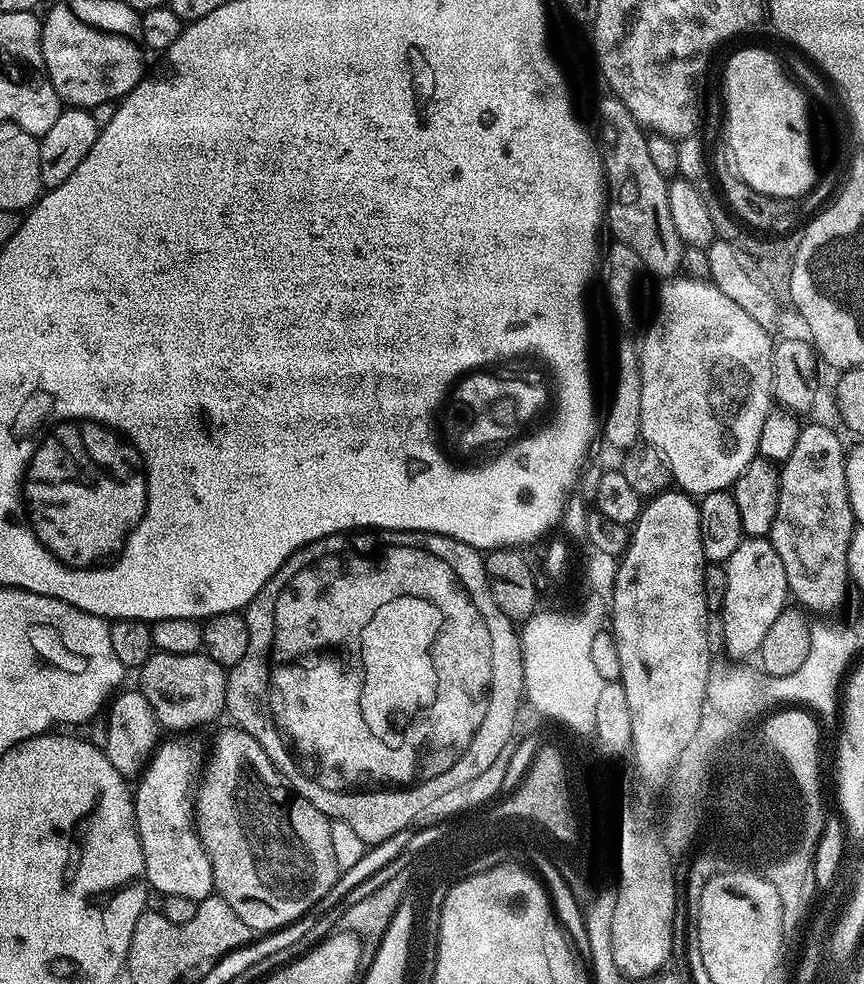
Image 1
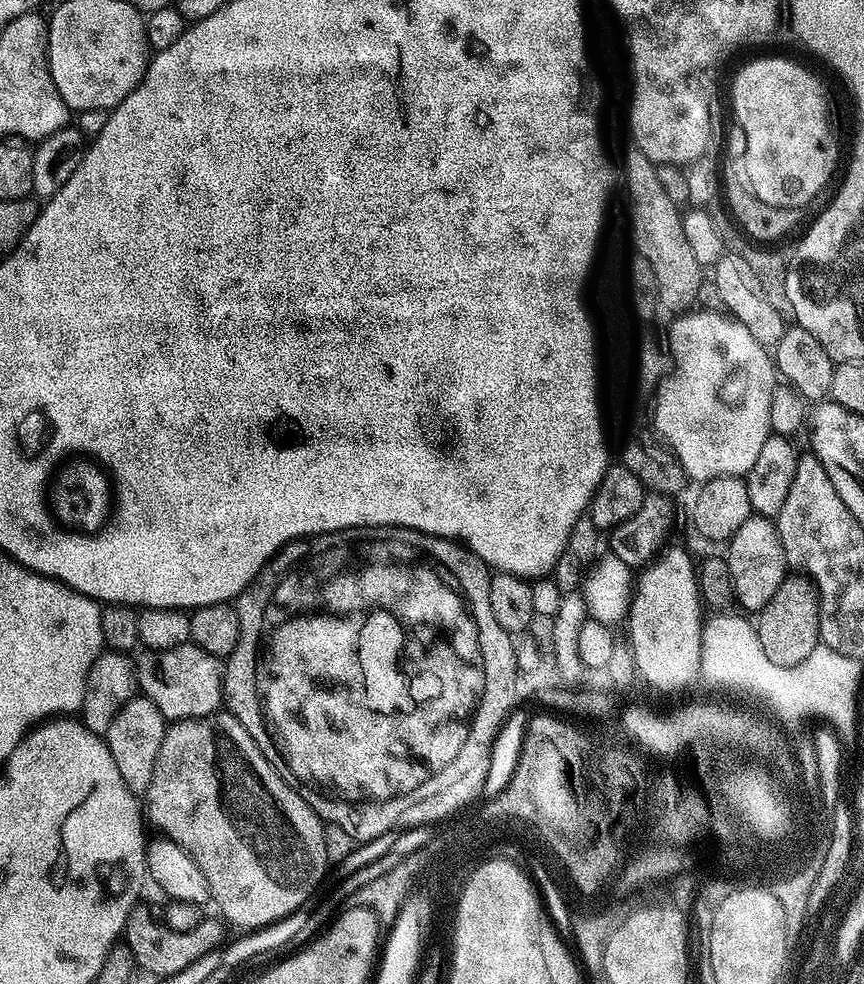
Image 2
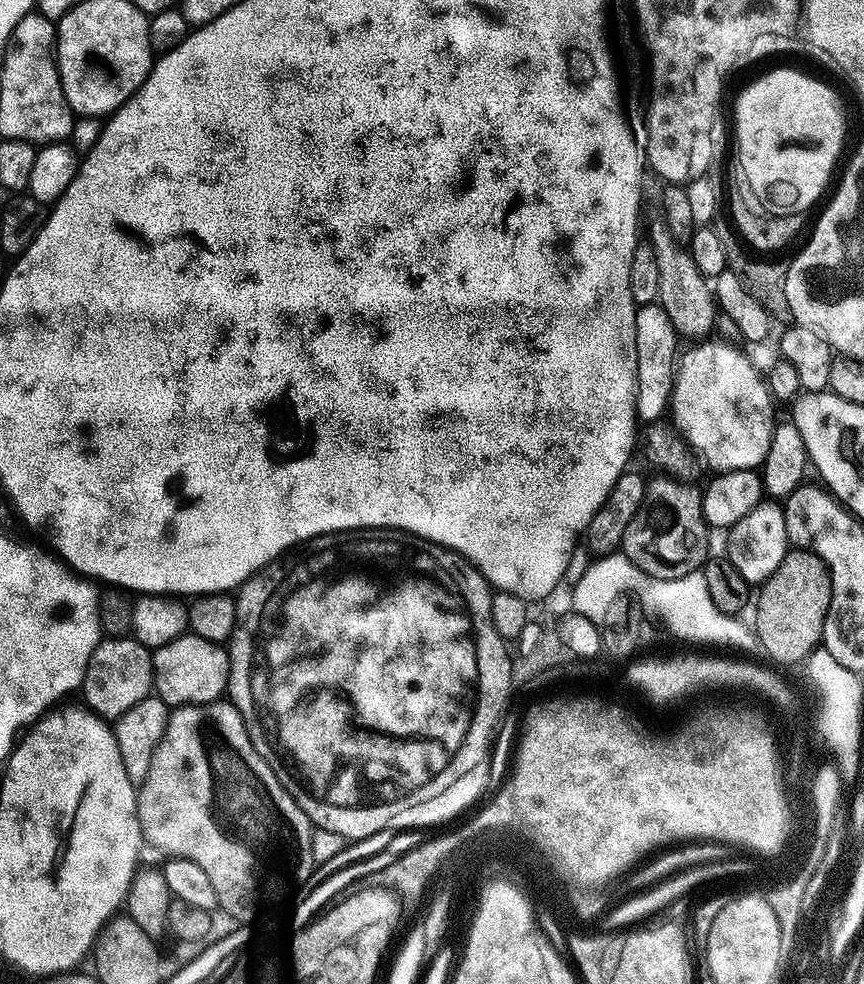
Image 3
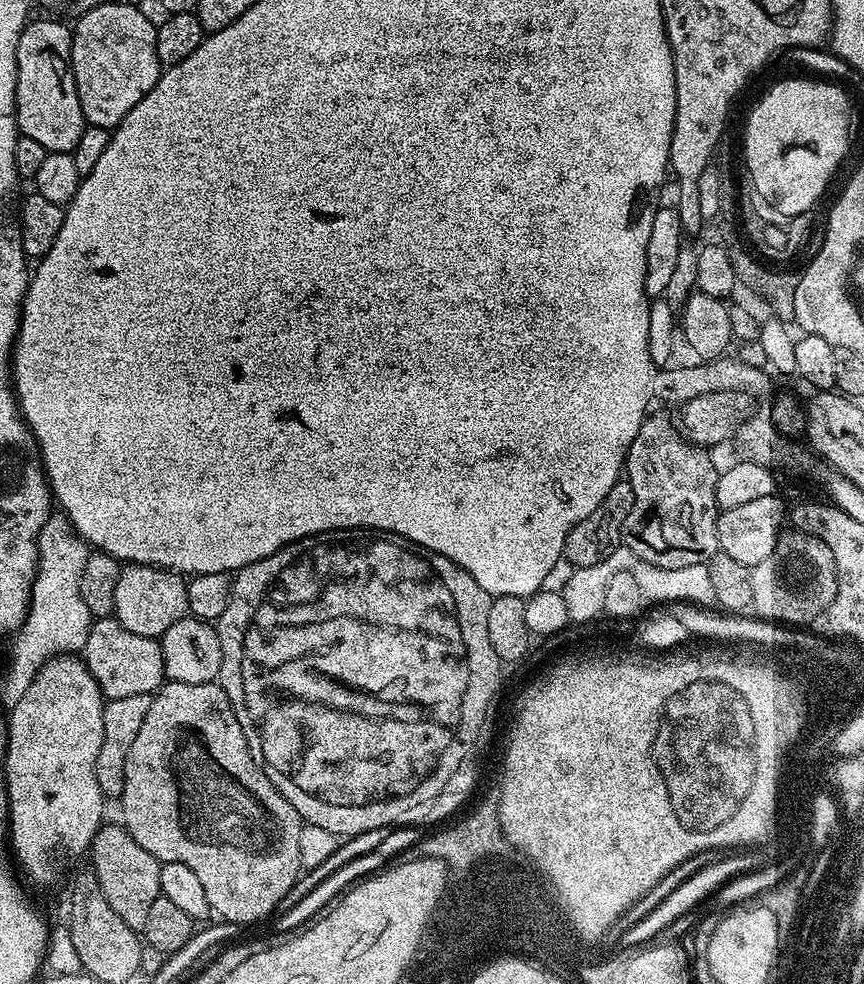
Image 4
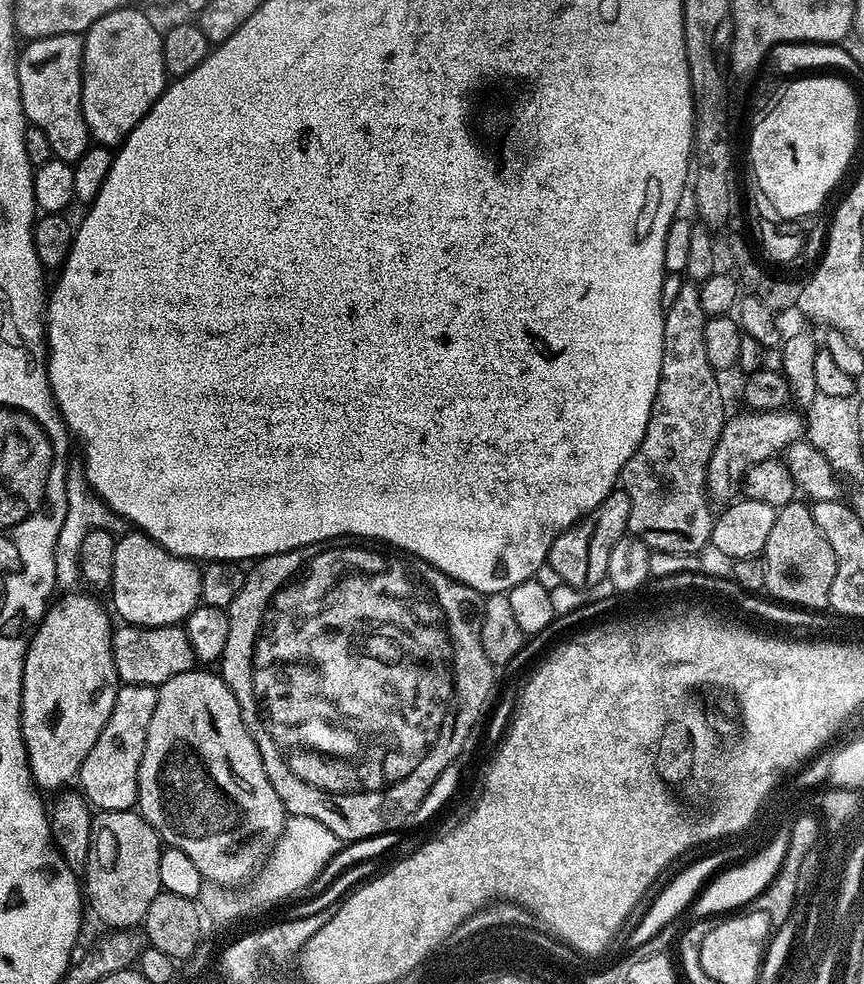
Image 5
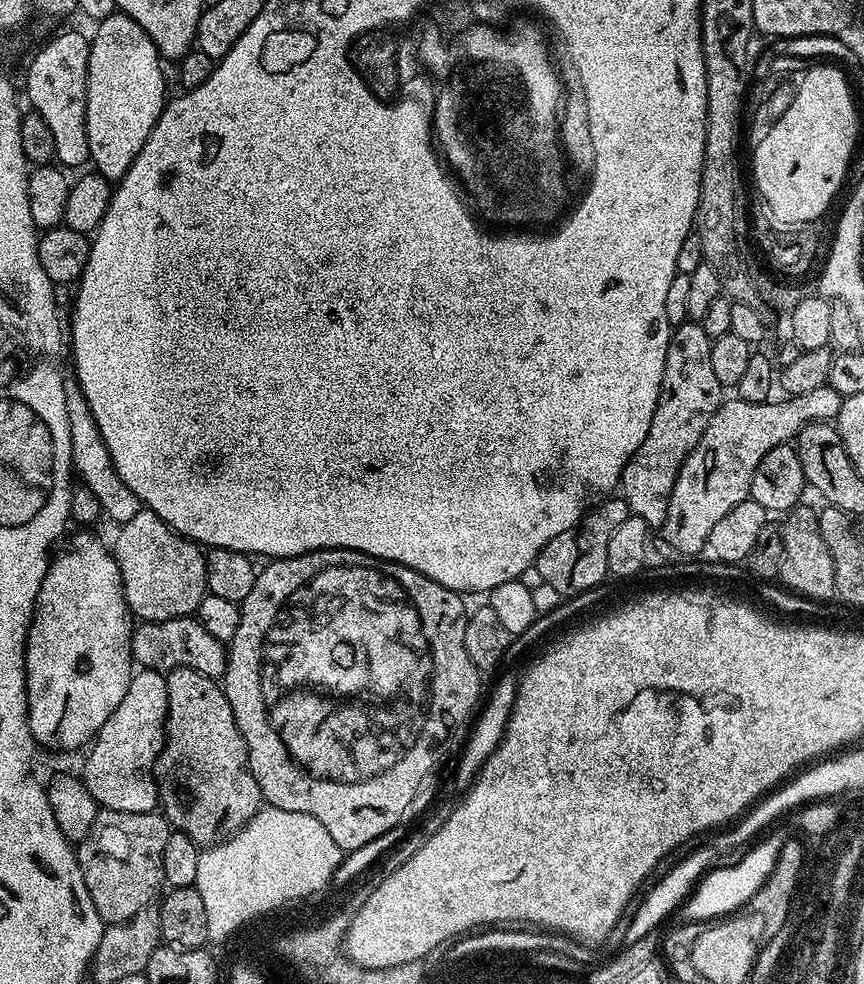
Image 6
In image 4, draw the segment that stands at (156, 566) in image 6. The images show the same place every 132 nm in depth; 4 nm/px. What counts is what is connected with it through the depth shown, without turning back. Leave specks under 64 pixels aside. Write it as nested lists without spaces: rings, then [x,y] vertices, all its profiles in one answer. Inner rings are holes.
[[[128,564],[121,567],[118,587],[114,590],[114,618],[130,634],[142,634],[159,638],[174,622],[189,615],[186,602],[188,585],[179,572],[166,568],[154,568],[151,564]]]

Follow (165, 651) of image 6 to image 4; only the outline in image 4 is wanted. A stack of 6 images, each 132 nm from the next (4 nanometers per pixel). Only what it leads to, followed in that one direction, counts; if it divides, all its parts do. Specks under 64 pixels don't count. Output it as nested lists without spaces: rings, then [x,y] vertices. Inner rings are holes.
[[[112,616],[93,619],[82,649],[82,659],[105,701],[155,693],[166,680],[159,639],[130,634],[130,630],[123,628]]]

